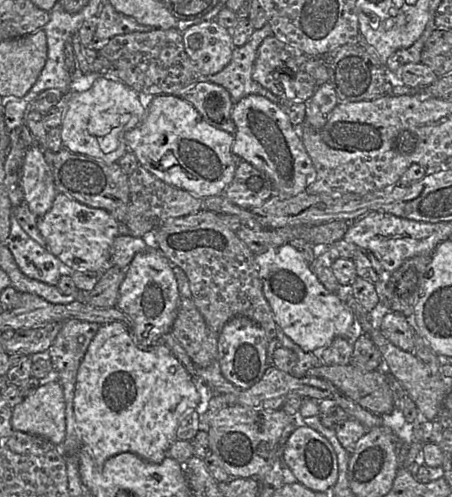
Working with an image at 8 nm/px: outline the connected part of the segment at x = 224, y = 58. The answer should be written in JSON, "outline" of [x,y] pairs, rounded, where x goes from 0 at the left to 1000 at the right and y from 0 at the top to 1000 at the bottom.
{"outline":[[[478,40],[451,42],[416,54],[403,64],[409,105],[434,133],[447,155],[460,155],[491,143],[511,123],[518,91],[511,60],[482,48]]]}

